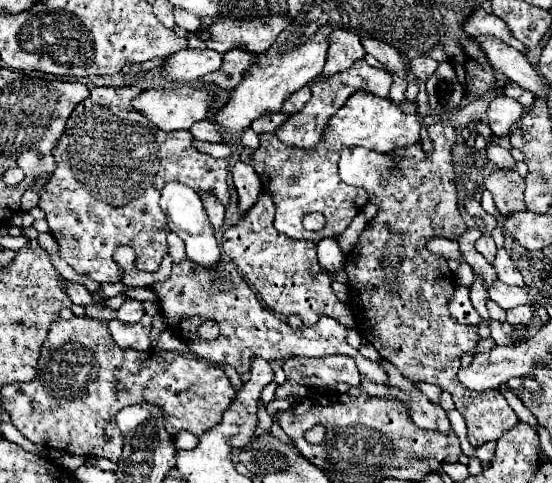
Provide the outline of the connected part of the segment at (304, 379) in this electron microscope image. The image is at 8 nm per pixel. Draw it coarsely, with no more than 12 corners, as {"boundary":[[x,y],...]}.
{"boundary":[[292,357],[288,381],[318,387],[360,385],[352,357]]}

